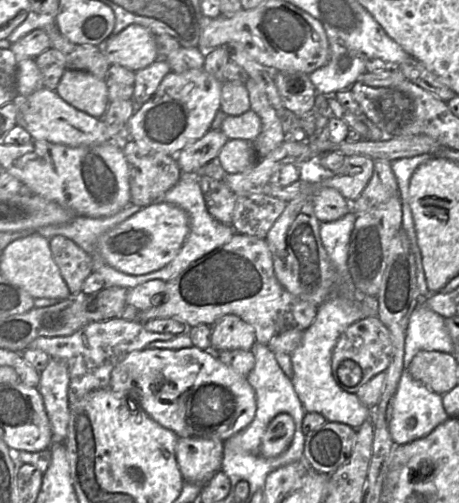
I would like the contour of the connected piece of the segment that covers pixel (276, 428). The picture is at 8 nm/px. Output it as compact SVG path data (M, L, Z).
M289 414L276 415L262 437L258 453L265 458L273 458L283 453L293 440L295 425Z

